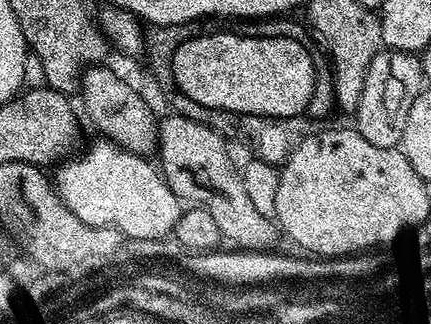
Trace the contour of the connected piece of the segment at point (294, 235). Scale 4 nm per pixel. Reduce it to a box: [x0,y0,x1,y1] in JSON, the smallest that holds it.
[274,128,403,258]

